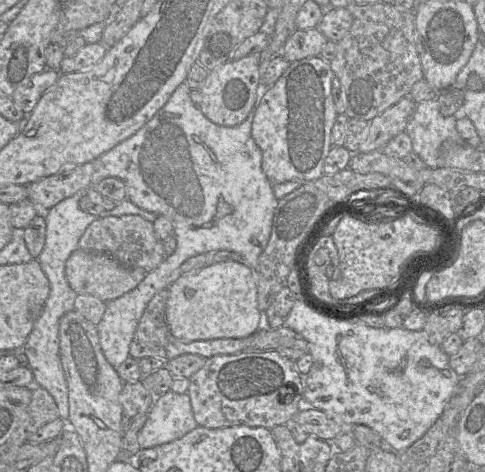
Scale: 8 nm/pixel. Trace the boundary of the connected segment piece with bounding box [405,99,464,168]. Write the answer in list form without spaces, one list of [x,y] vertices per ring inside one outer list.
[[[436,99],[416,103],[415,112],[409,120],[405,132],[412,141],[416,153],[429,168],[437,168],[437,158],[441,144],[452,139],[457,143],[464,140],[459,135],[455,115],[443,116]]]

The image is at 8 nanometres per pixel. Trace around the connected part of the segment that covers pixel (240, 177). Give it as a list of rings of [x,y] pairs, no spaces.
[[[186,83],[180,84],[166,104],[142,128],[91,161],[94,163],[94,172],[90,188],[95,188],[107,177],[121,179],[126,188],[126,199],[144,210],[168,218],[177,240],[176,250],[155,269],[146,272],[145,278],[136,288],[106,302],[106,310],[96,327],[101,349],[115,368],[130,357],[131,341],[149,301],[158,291],[168,289],[181,276],[180,267],[187,259],[211,251],[228,250],[239,254],[243,263],[255,268],[270,239],[278,199],[274,195],[272,183],[262,169],[262,152],[251,132],[260,100],[256,101],[242,123],[237,126],[221,126],[204,116],[192,102],[190,90]]]

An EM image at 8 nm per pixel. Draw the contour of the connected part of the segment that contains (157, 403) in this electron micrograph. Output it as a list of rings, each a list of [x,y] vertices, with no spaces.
[[[168,391],[155,397],[146,423],[138,434],[138,443],[141,449],[170,443],[197,426],[189,394]]]

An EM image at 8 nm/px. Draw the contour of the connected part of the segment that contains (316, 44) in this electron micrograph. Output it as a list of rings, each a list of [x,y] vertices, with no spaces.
[[[315,28],[297,29],[284,44],[283,57],[289,62],[320,55],[327,38]]]

